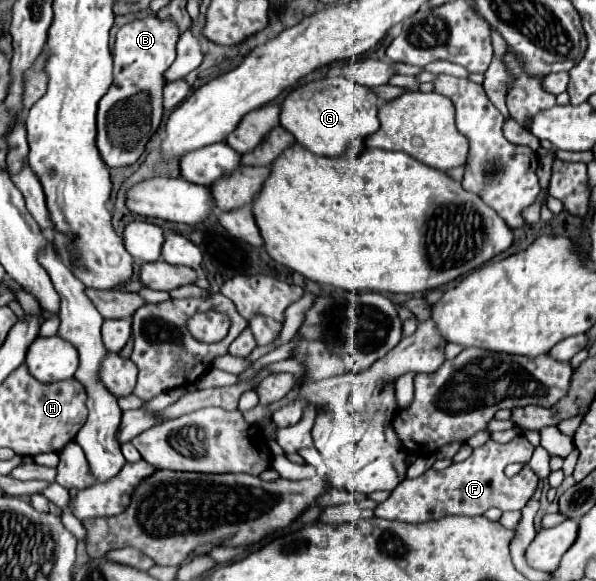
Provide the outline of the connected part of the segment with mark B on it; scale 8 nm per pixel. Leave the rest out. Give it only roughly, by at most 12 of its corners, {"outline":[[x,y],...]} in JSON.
{"outline":[[177,25],[117,31],[113,83],[97,109],[107,167],[139,161],[163,115]]}

